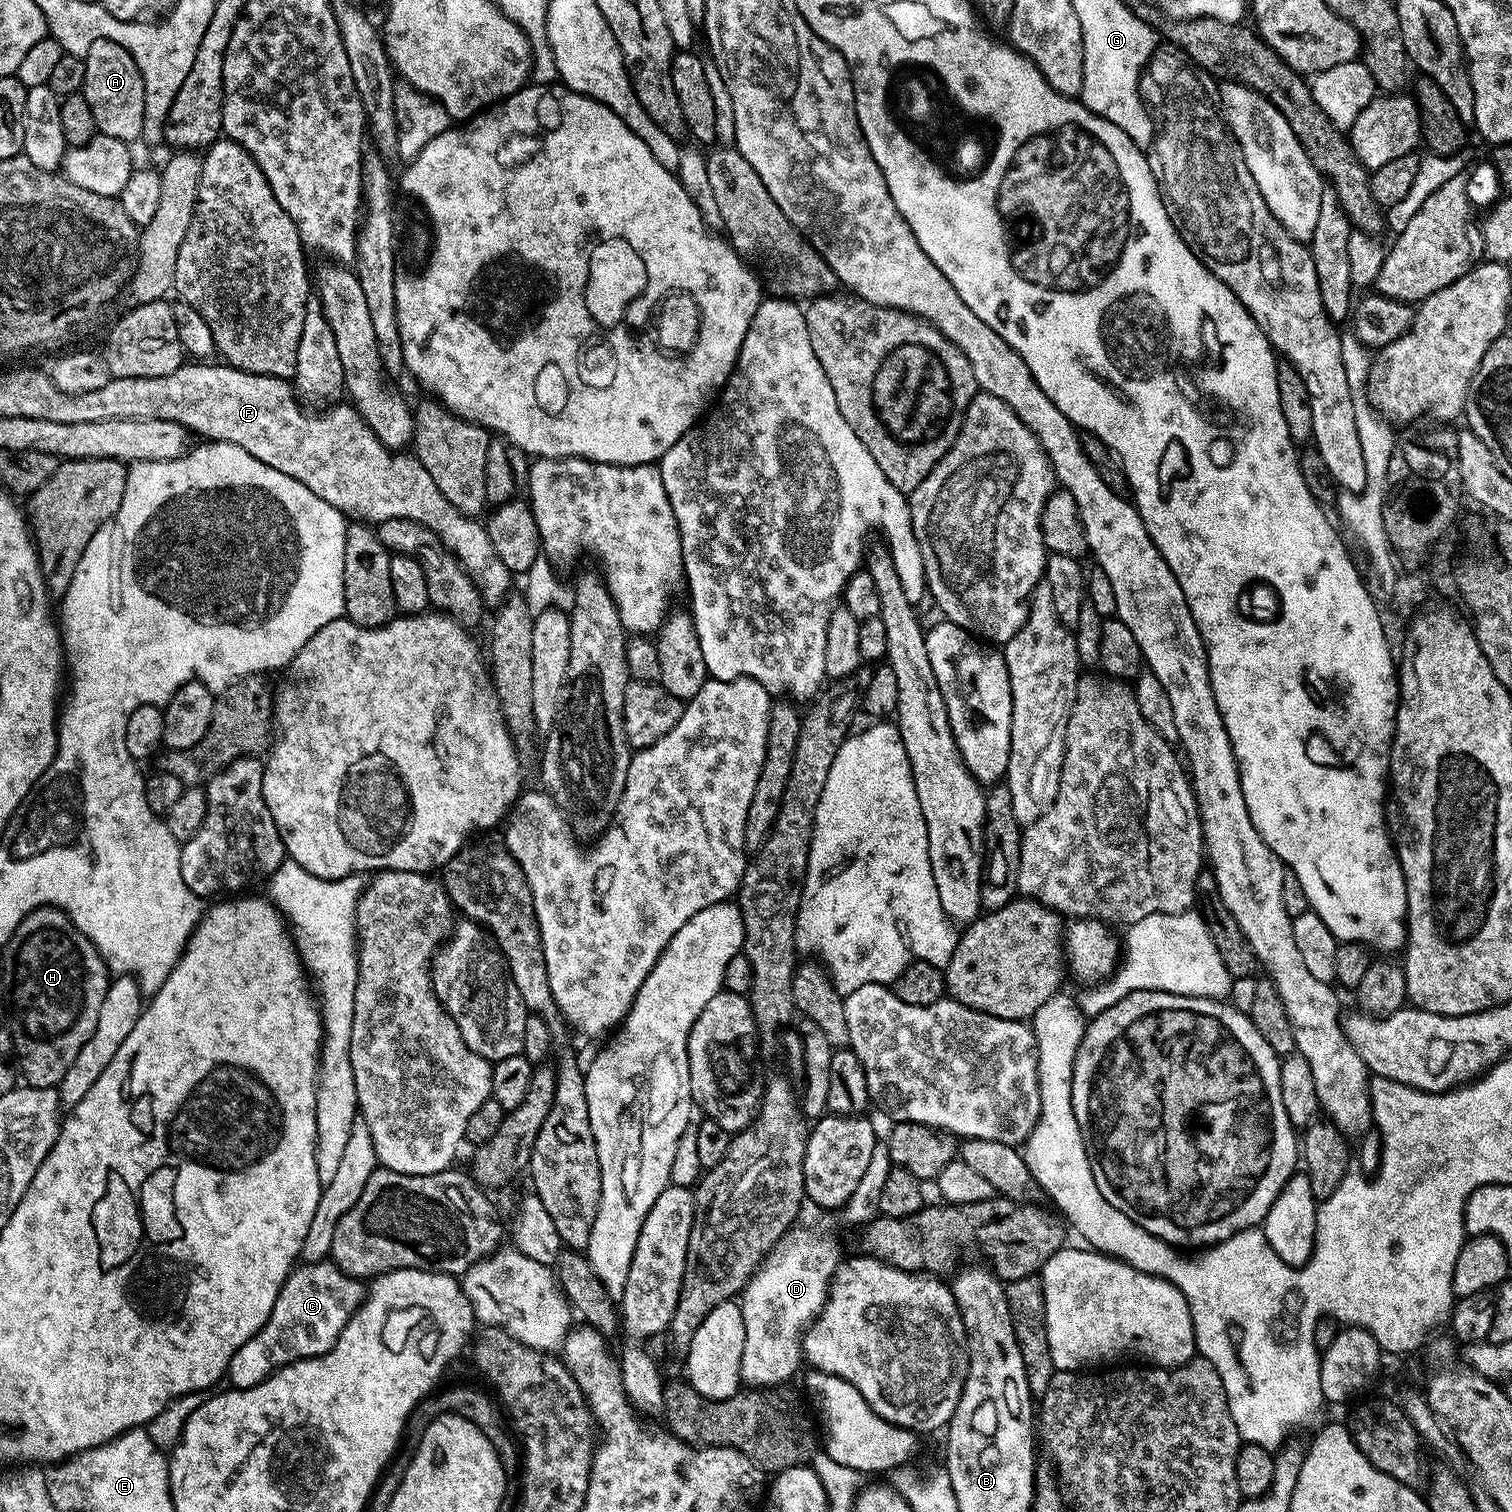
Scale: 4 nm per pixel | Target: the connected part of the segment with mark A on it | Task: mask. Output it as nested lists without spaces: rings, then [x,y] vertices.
[[[98,40],[94,41],[90,52],[84,57],[84,65],[86,82],[83,96],[93,114],[95,131],[122,141],[139,141],[144,134],[146,94],[142,74],[134,58],[118,42]]]

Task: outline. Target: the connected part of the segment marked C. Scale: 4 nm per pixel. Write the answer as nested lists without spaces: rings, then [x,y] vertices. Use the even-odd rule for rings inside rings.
[[[321,1262],[301,1263],[286,1278],[270,1318],[230,1358],[226,1380],[232,1388],[252,1388],[278,1368],[285,1368],[295,1360],[311,1356],[325,1356],[336,1345],[346,1322],[364,1303],[366,1288],[357,1277],[348,1276],[337,1264]]]

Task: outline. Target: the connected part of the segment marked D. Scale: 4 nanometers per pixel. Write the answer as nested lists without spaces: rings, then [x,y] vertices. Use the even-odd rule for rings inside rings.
[[[793,1226],[764,1257],[763,1263],[745,1285],[742,1299],[739,1301],[746,1326],[746,1346],[742,1352],[740,1367],[740,1378],[745,1385],[756,1390],[764,1390],[769,1386],[784,1386],[787,1385],[784,1383],[799,1370],[804,1360],[804,1334],[823,1310],[824,1303],[828,1300],[828,1289],[832,1287],[832,1275],[841,1263],[840,1244],[828,1228]]]

